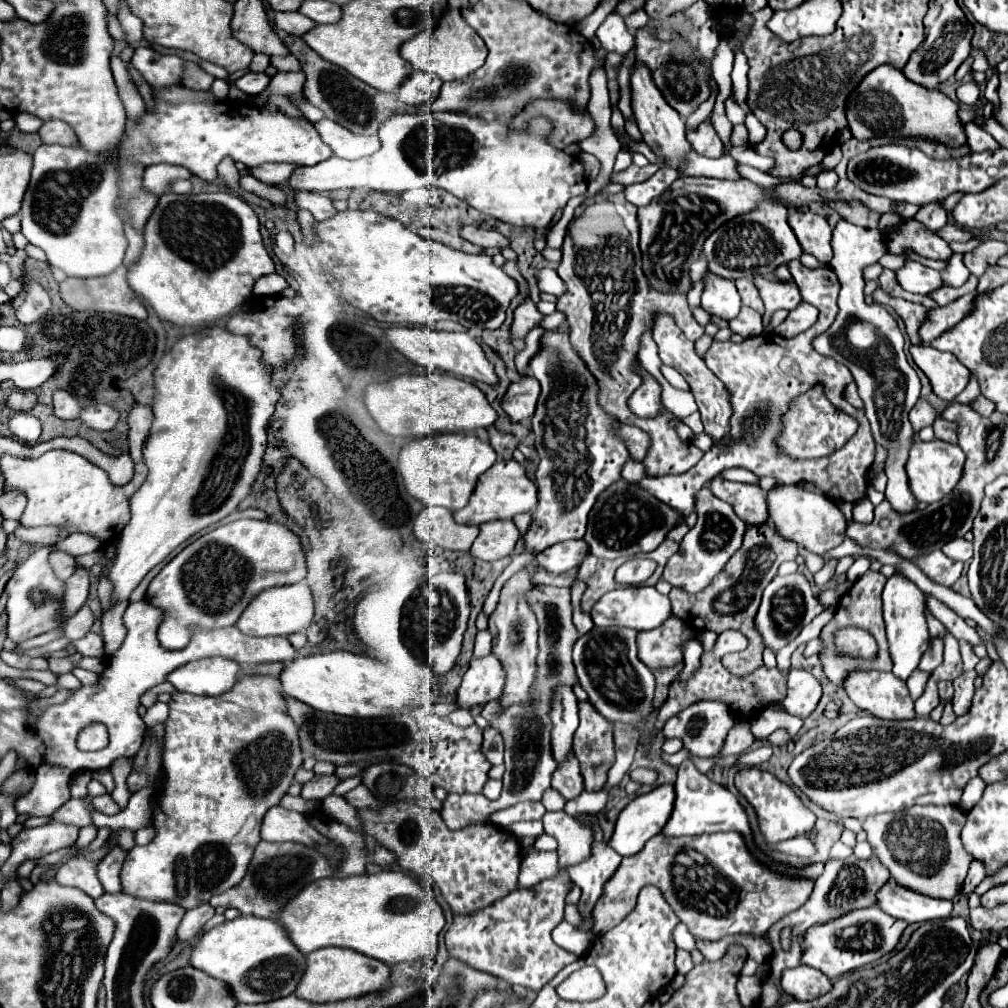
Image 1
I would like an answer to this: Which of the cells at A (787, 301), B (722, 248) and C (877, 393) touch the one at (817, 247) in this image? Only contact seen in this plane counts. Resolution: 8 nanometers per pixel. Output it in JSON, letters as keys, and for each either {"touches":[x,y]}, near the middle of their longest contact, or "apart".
{"A":"apart","B":{"touches":[794,232]},"C":{"touches":[831,246]}}

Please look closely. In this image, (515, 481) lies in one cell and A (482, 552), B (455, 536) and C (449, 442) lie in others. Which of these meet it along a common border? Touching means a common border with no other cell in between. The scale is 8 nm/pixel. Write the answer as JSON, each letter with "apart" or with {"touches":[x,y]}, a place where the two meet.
{"A":{"touches":[495,520]},"B":{"touches":[462,523]},"C":{"touches":[475,486]}}

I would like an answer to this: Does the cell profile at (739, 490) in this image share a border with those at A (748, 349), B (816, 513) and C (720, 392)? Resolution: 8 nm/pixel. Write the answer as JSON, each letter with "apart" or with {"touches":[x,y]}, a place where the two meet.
{"A":{"touches":[711,479]},"B":{"touches":[767,508]},"C":"apart"}

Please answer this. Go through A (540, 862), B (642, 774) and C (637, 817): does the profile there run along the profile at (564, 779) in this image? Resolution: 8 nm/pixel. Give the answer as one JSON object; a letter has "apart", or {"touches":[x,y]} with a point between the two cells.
{"A":"apart","B":"apart","C":"apart"}

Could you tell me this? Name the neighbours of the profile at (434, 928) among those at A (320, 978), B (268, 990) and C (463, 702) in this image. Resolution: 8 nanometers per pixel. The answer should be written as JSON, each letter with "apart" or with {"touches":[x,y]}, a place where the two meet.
{"A":{"touches":[350,949]},"B":{"touches":[290,938]},"C":"apart"}

